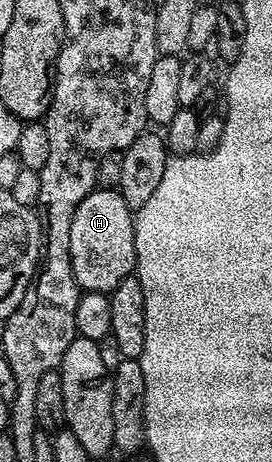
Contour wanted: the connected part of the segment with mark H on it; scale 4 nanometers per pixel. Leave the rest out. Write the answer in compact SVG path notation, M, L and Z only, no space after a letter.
M109 186L98 187L75 210L75 218L71 218L71 270L75 274L75 282L82 292L112 292L123 278L134 275L137 266L135 254L135 219L134 209L127 206L127 202L121 197L120 191Z

